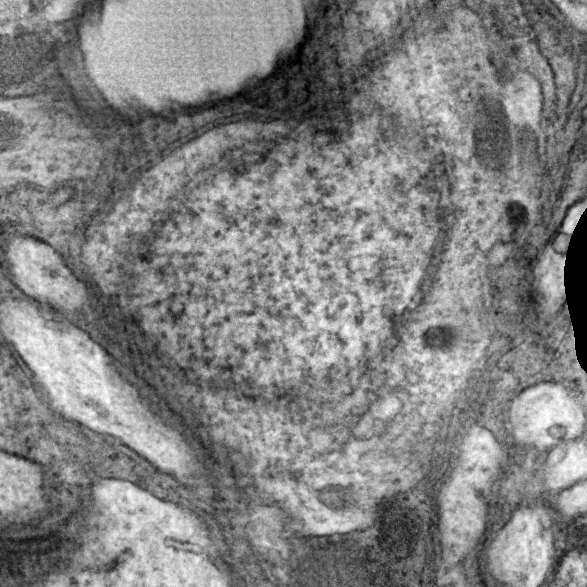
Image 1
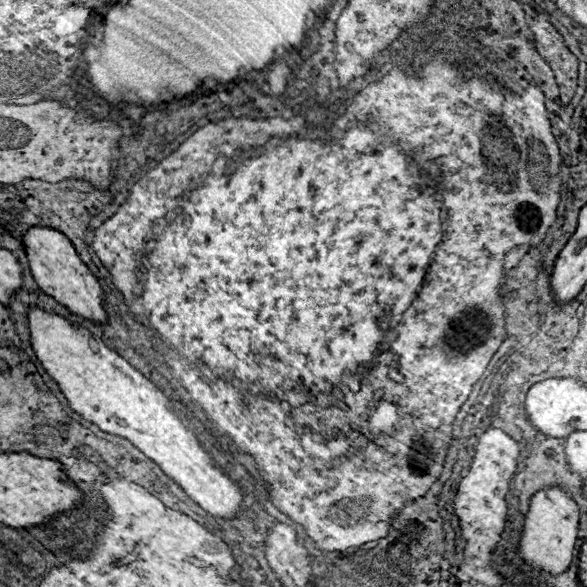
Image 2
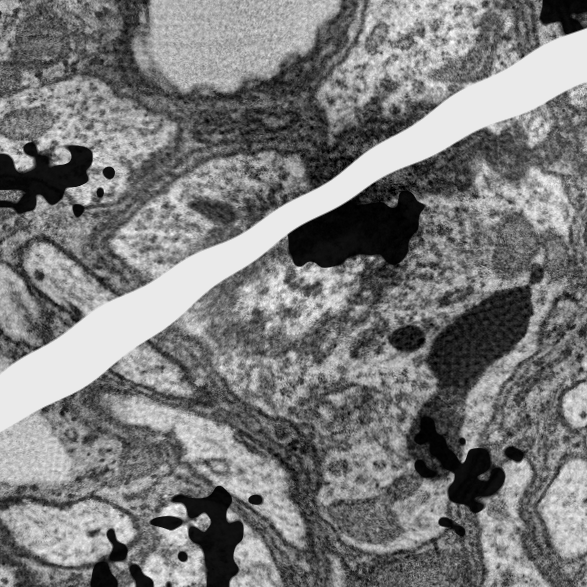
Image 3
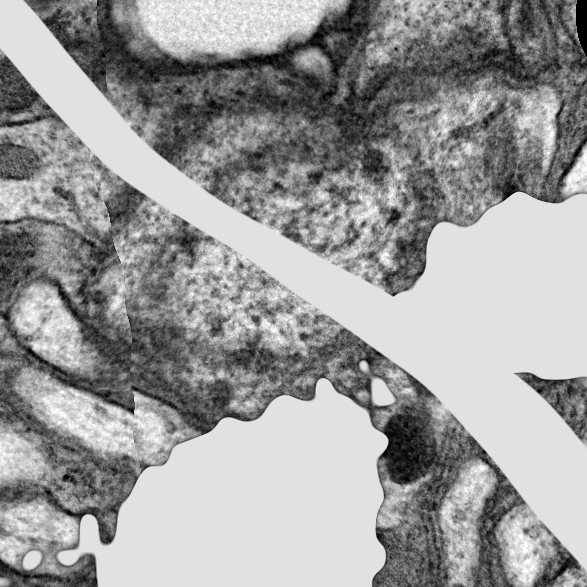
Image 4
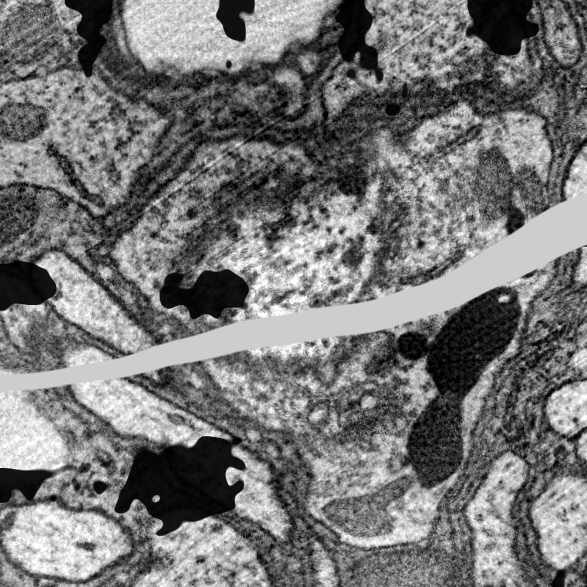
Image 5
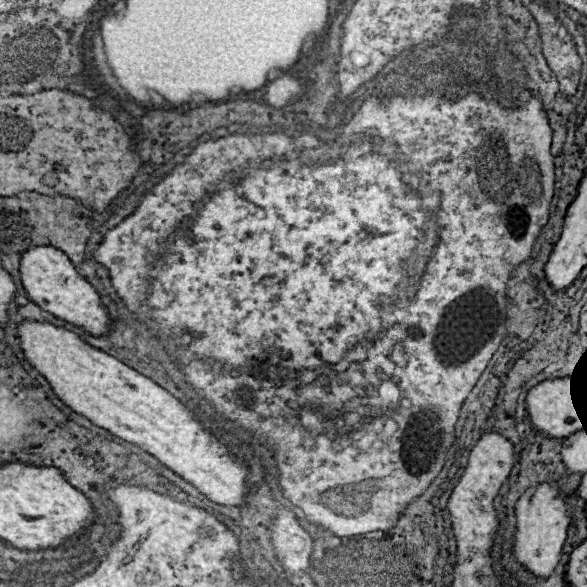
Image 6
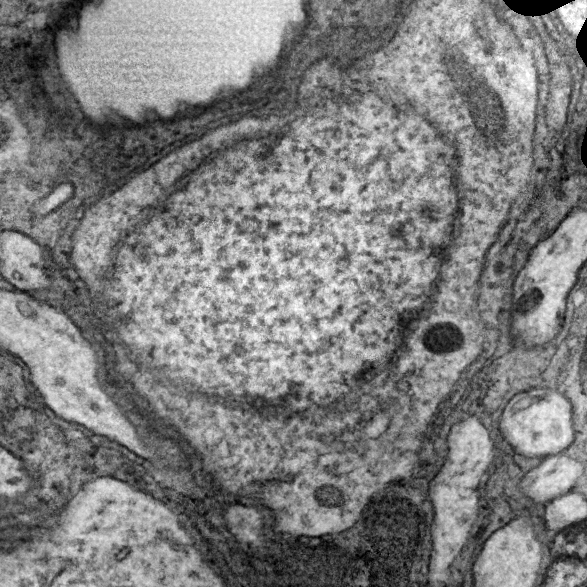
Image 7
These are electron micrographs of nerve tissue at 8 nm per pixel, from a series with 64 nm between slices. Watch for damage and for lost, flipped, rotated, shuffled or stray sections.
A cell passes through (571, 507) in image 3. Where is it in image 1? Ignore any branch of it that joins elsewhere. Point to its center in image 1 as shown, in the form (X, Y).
(519, 558)

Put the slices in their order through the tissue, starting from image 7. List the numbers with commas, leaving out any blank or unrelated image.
7, 1, 2, 6, 4, 5, 3

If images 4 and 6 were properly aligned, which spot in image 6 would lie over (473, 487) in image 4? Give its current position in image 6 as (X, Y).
(495, 466)

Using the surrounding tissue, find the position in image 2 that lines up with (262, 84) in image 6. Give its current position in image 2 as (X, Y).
(263, 68)

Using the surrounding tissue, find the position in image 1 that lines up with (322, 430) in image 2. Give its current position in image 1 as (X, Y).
(323, 414)

